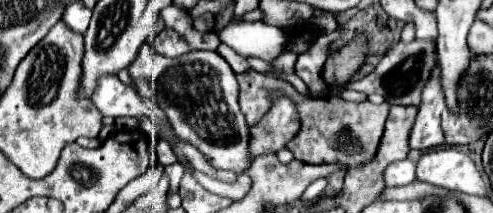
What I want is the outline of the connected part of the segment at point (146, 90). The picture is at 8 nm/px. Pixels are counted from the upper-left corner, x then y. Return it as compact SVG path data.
M145 42L129 66L129 74L143 96L151 96L167 114L175 134L193 144L215 170L241 176L251 166L249 124L239 108L239 84L231 66L209 50L193 50L181 58L165 58Z

